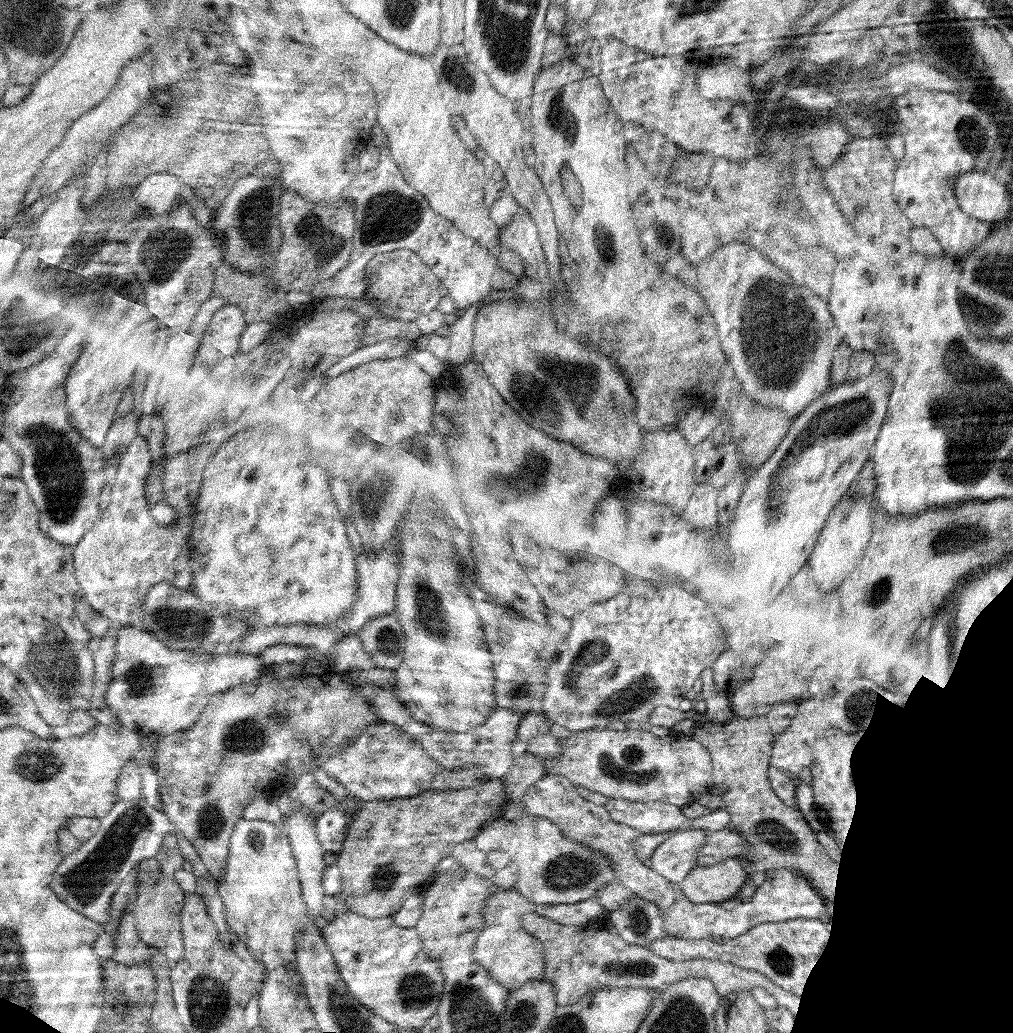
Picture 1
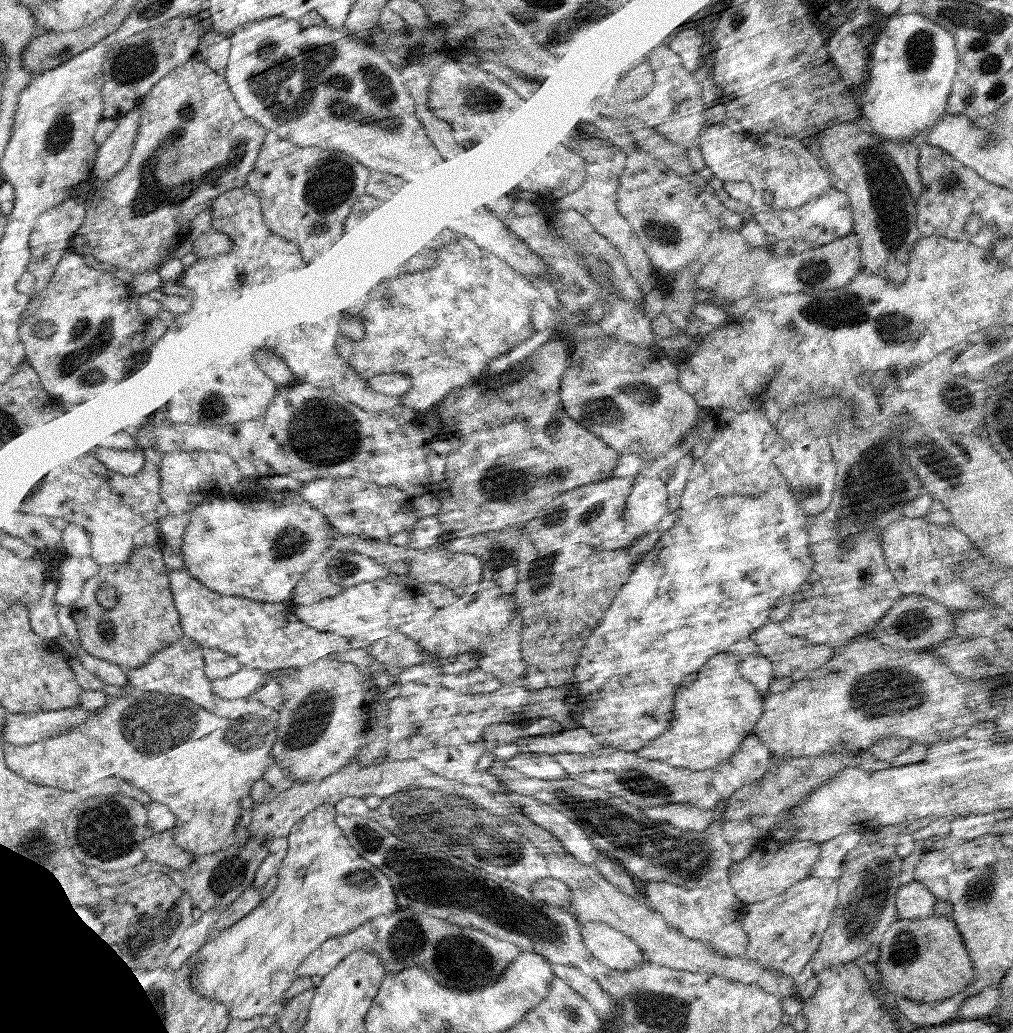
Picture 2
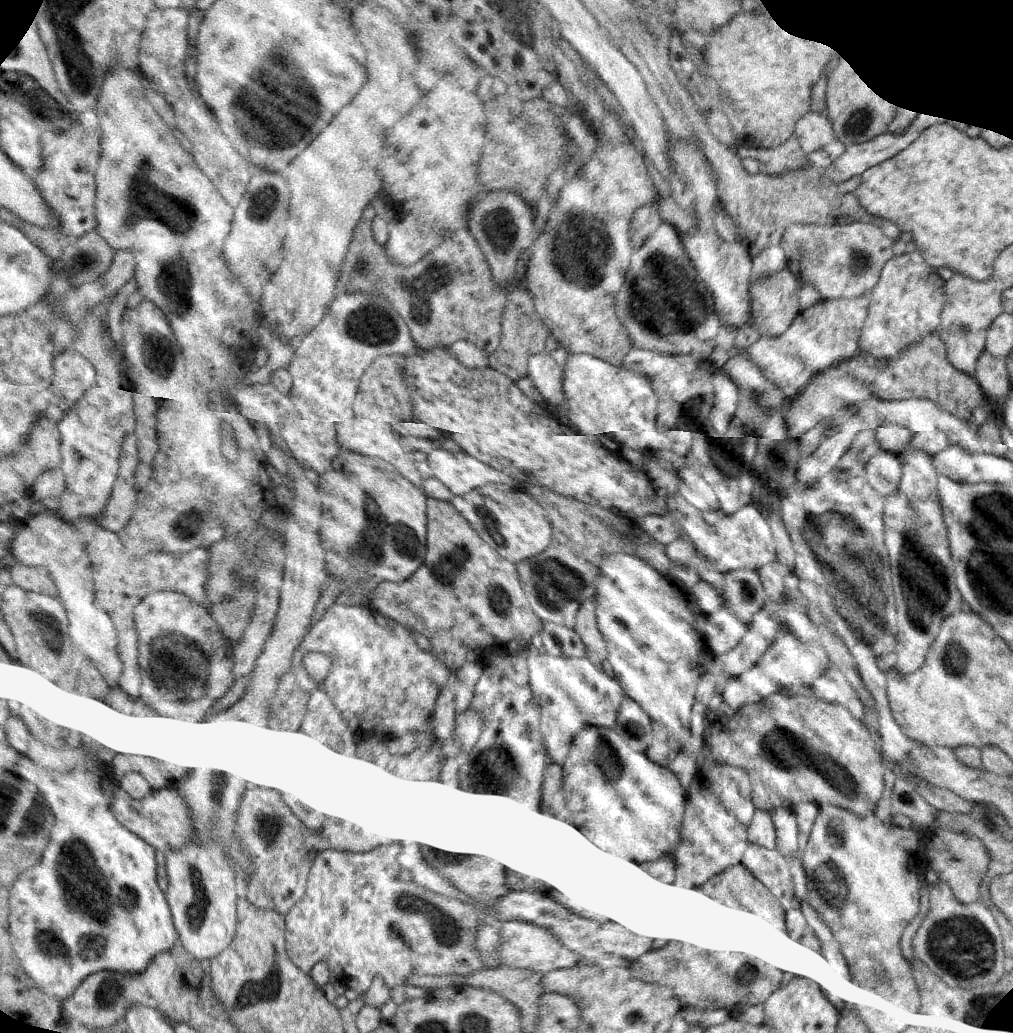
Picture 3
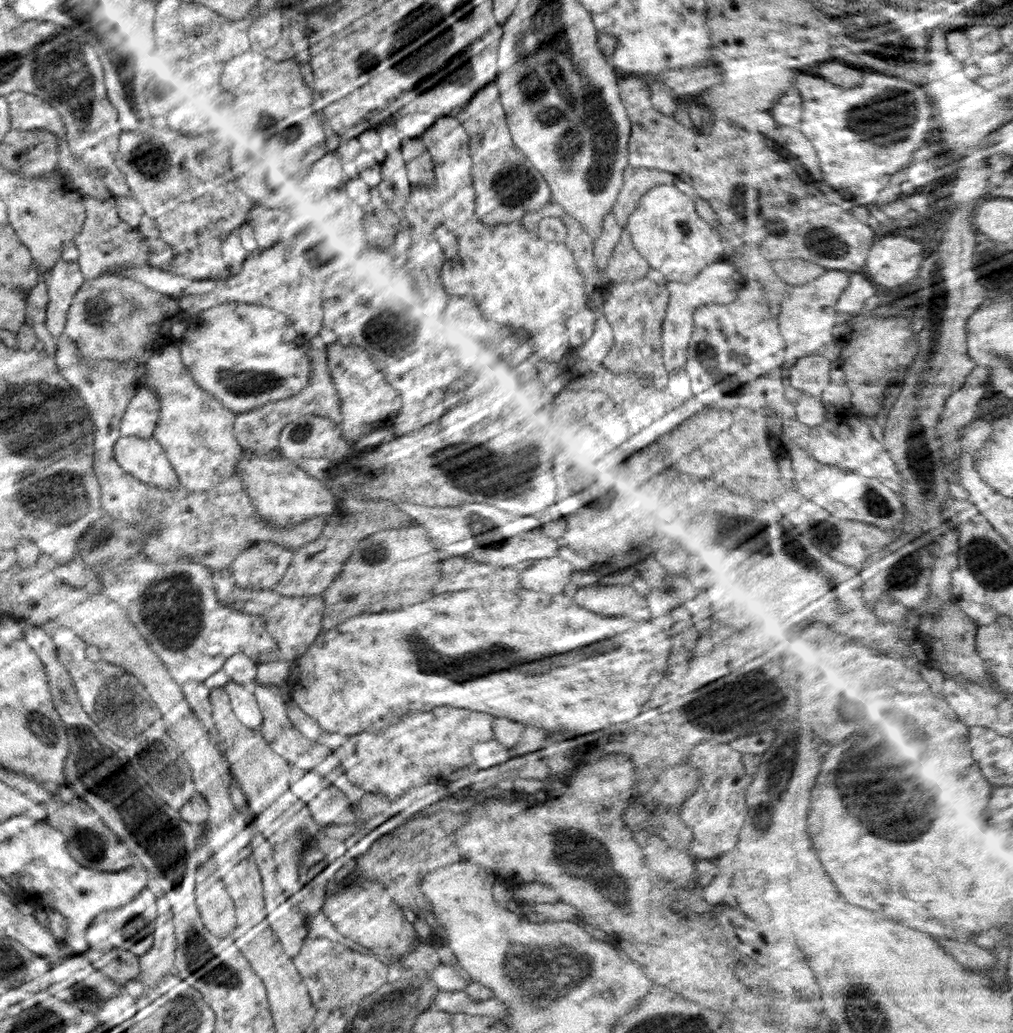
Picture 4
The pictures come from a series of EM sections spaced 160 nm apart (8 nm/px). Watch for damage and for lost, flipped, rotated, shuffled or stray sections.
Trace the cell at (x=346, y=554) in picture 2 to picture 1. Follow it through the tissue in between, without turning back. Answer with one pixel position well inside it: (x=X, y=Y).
(x=383, y=637)

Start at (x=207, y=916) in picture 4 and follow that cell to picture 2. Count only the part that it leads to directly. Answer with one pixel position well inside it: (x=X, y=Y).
(x=615, y=949)

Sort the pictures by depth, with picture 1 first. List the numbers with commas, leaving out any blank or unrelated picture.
1, 3, 2, 4

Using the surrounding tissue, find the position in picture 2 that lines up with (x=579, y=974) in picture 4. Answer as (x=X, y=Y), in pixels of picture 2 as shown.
(x=986, y=770)

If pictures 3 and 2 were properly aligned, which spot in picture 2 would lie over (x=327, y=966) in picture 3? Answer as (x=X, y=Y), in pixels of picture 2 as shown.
(x=197, y=247)

